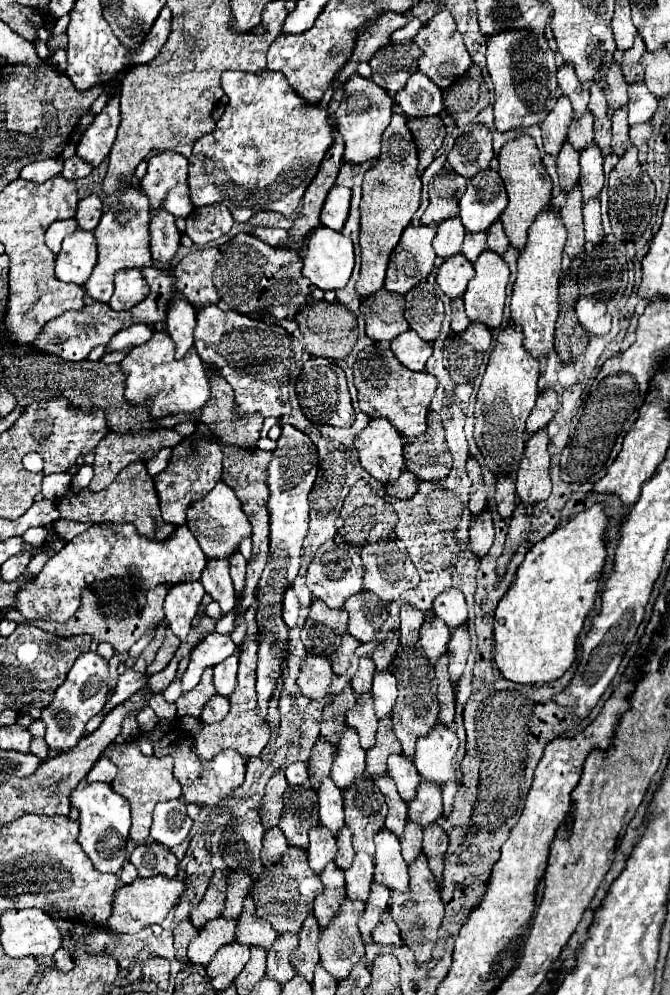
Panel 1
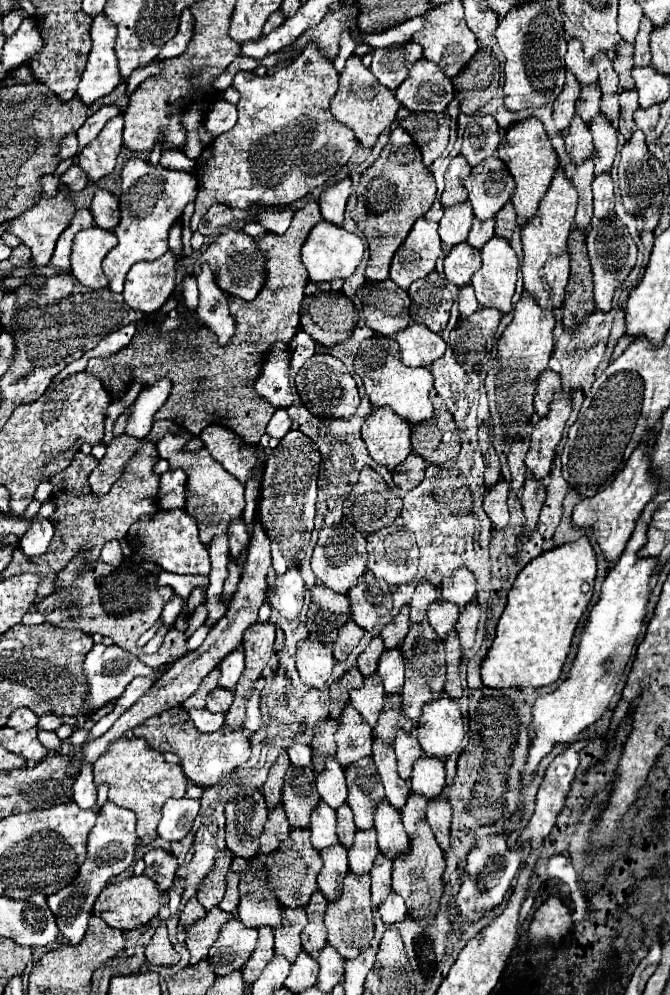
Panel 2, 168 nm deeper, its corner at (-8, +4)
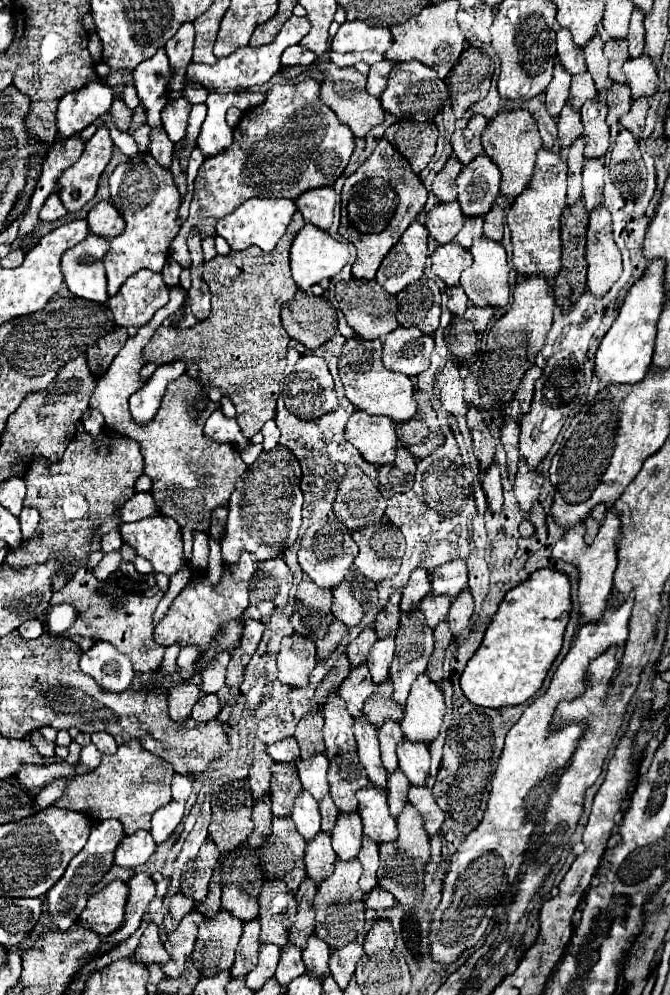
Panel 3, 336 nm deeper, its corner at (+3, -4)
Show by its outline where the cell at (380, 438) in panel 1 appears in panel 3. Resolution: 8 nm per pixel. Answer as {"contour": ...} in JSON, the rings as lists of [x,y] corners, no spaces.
{"contour":[[[355,410],[347,420],[345,438],[371,464],[381,466],[395,460],[397,450],[395,422],[387,416],[373,416],[363,410]]]}

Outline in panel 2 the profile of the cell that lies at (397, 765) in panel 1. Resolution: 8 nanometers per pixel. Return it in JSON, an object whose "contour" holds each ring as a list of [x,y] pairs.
{"contour":[[[400,732],[394,740],[394,752],[398,760],[398,774],[402,780],[412,778],[412,768],[418,758],[422,758],[424,752],[420,752],[420,744],[416,740],[416,732]]]}

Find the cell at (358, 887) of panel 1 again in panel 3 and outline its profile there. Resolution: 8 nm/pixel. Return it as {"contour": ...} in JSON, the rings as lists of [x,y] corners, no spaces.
{"contour":[[[357,812],[353,814],[339,814],[335,828],[331,830],[333,836],[333,850],[341,860],[351,860],[357,856],[361,848],[363,826]]]}

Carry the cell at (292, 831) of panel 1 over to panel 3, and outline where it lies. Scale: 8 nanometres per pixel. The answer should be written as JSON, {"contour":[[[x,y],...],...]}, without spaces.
{"contour":[[[295,762],[289,764],[273,764],[271,768],[271,802],[273,802],[273,816],[285,818],[293,808],[293,800],[301,792],[301,782],[297,776]]]}

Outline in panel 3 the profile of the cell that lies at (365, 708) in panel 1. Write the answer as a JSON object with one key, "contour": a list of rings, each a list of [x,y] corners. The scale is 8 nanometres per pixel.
{"contour":[[[361,664],[359,668],[351,668],[349,676],[339,686],[339,696],[345,700],[351,716],[361,716],[363,714],[361,712],[363,702],[369,696],[373,696],[373,692],[375,692],[375,684],[369,676],[367,664]]]}

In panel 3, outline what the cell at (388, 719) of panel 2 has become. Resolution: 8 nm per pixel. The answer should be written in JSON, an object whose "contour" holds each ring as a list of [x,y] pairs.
{"contour":[[[385,680],[383,684],[379,684],[375,688],[375,694],[365,702],[363,712],[369,718],[369,722],[373,722],[377,728],[383,724],[383,720],[393,718],[393,720],[401,720],[403,716],[403,708],[401,704],[397,704],[393,700],[393,684],[389,680]]]}

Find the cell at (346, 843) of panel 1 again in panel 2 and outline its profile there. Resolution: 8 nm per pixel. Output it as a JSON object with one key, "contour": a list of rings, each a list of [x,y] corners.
{"contour":[[[344,804],[344,808],[340,808],[340,812],[338,812],[338,840],[340,840],[340,844],[344,848],[352,848],[354,834],[356,834],[356,824],[352,818],[352,810],[348,804]]]}

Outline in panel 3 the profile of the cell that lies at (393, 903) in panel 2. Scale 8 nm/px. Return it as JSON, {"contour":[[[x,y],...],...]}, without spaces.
{"contour":[[[375,886],[369,894],[367,894],[367,908],[373,908],[373,910],[385,910],[385,908],[391,908],[395,904],[395,898],[391,892],[387,892],[385,888],[381,886]]]}

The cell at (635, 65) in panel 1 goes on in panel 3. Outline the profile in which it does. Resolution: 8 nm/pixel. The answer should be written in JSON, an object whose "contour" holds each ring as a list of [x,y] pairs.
{"contour":[[[639,8],[633,10],[631,16],[631,26],[629,26],[629,34],[627,34],[627,42],[629,42],[629,54],[633,58],[643,54],[643,44],[645,44],[645,30],[643,30],[643,12]]]}

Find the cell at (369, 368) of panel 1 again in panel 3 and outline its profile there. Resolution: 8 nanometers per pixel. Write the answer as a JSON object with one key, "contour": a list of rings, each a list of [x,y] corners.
{"contour":[[[349,338],[339,356],[339,376],[345,388],[347,400],[357,408],[373,414],[389,416],[395,422],[409,420],[417,412],[417,402],[413,398],[411,378],[405,374],[391,372],[381,362],[381,342],[379,340],[363,340]]]}

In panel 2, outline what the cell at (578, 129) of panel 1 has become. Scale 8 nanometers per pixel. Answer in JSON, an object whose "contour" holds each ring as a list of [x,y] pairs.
{"contour":[[[582,88],[580,100],[576,102],[576,114],[590,122],[600,112],[600,88]]]}

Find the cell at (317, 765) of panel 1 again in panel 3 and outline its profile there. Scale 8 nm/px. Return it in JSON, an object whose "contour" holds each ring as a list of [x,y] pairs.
{"contour":[[[313,710],[299,720],[293,736],[301,746],[301,758],[309,760],[313,754],[325,752],[321,728],[323,728],[323,716],[319,710]]]}

